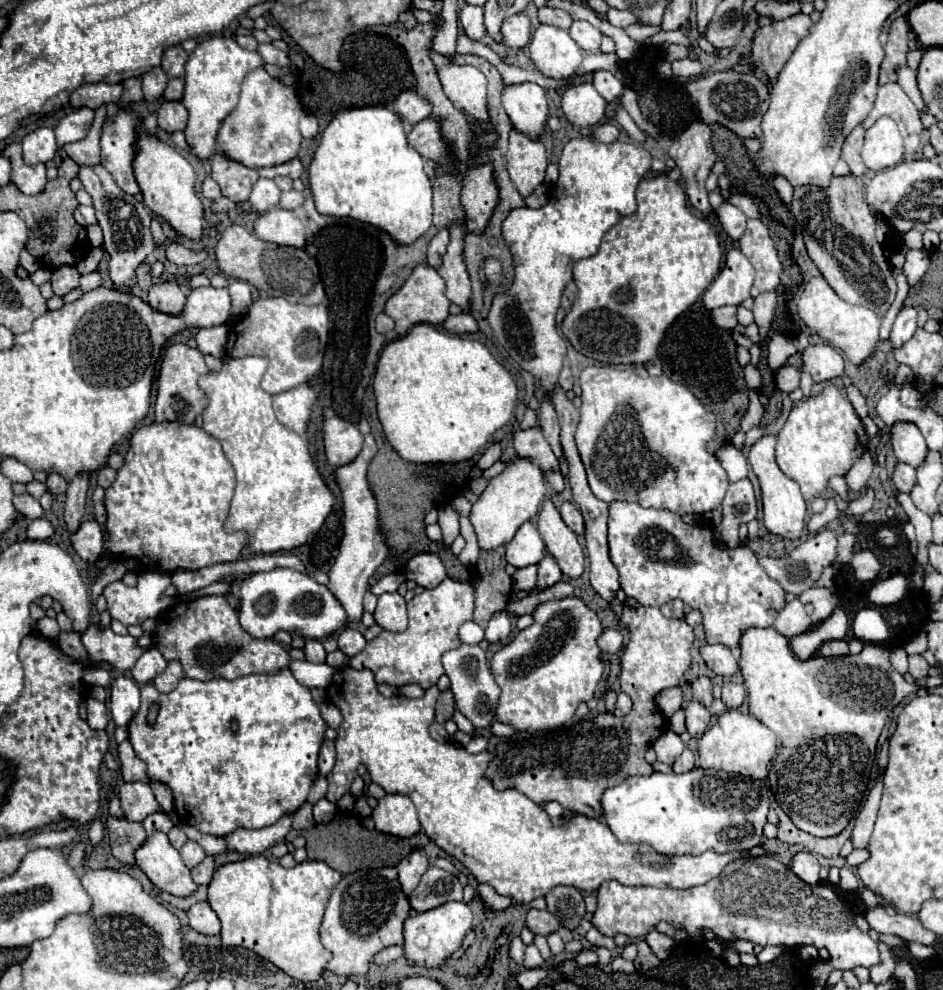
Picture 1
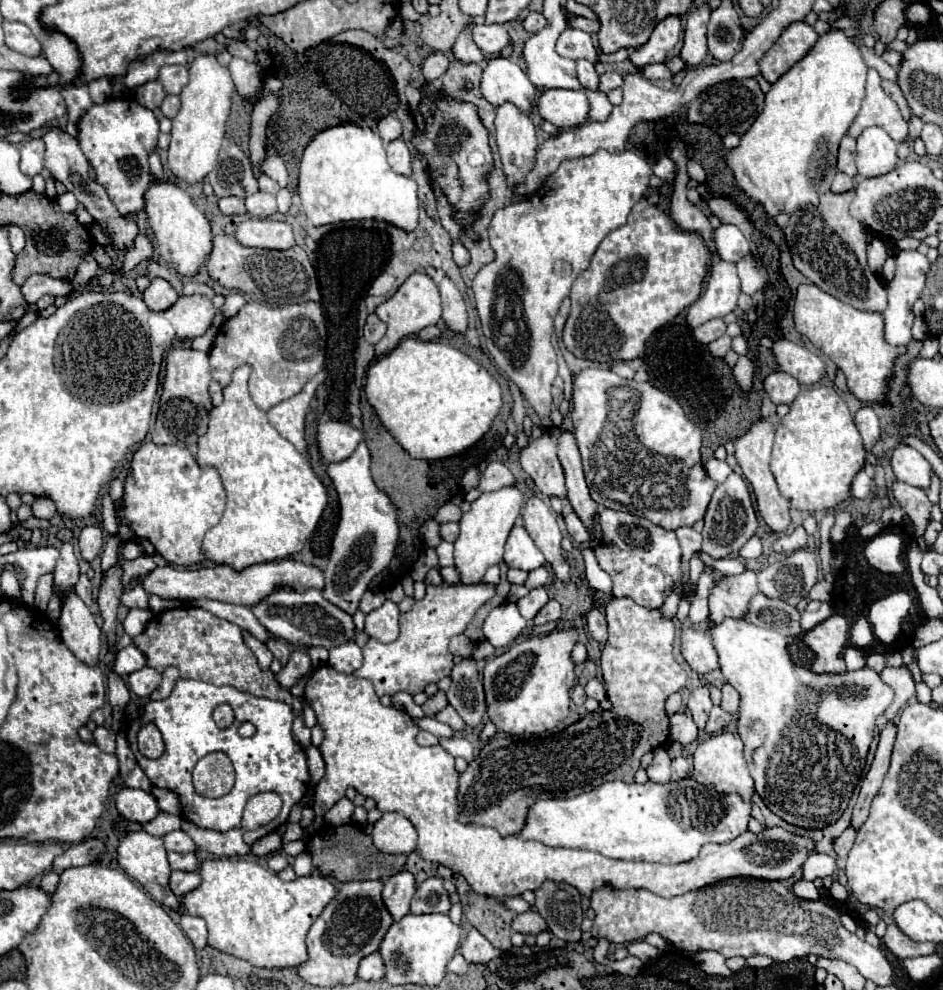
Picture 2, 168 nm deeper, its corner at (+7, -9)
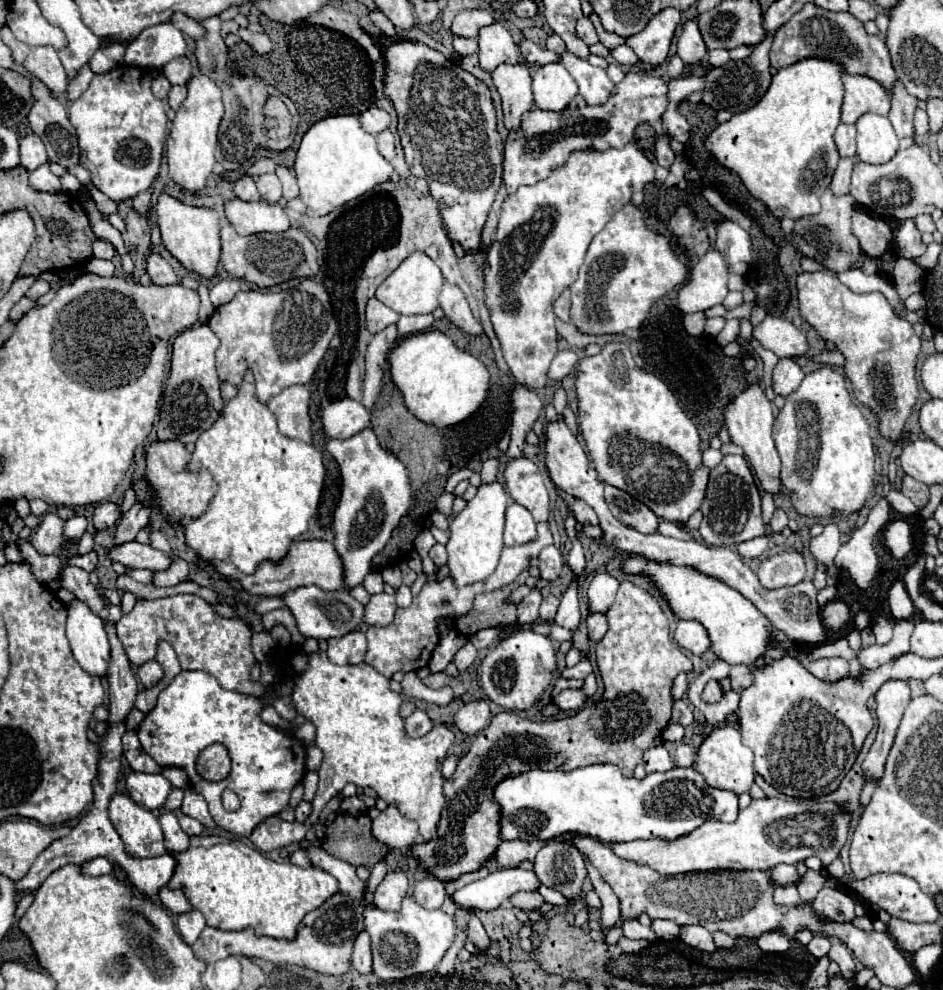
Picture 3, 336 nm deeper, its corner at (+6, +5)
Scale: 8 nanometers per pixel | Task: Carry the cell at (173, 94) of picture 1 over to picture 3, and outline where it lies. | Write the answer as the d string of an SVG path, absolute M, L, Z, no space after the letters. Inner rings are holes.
M172 86L172 90L170 90L170 94L168 94L168 102L170 102L170 106L174 108L174 110L178 110L180 108L180 104L186 100L186 86Z

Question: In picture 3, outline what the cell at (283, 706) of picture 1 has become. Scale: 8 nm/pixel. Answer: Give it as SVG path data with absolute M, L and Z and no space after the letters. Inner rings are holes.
M180 672L172 680L172 684L158 696L156 708L142 720L142 724L138 728L138 738L142 742L142 748L160 766L176 766L176 768L186 770L192 788L206 798L214 822L218 826L226 828L228 832L238 834L238 836L246 836L246 838L252 834L252 830L262 820L266 820L270 816L276 816L288 804L292 788L298 782L302 782L302 778L306 774L306 754L304 754L302 744L296 738L286 736L282 730L264 724L262 718L260 718L260 712L262 712L262 702L258 698L246 696L246 694L240 694L240 692L224 690L218 684L218 680L214 680L214 676L210 676L206 672ZM214 742L224 744L226 750L230 752L232 766L230 766L230 774L226 776L226 786L220 786L218 782L208 782L208 780L200 778L200 774L196 772L196 758L198 758L198 754L206 746L210 746ZM224 788L230 788L230 790L234 790L238 794L240 808L236 812L224 810L224 806L222 806L222 792L224 792Z

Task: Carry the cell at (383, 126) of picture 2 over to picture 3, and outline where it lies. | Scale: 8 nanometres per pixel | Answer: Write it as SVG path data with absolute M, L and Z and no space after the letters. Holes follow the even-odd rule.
M376 106L368 108L368 110L362 112L358 118L360 118L362 128L364 128L366 132L370 132L370 134L378 134L378 132L386 130L388 124L390 124L390 116L388 116L384 110L376 108Z

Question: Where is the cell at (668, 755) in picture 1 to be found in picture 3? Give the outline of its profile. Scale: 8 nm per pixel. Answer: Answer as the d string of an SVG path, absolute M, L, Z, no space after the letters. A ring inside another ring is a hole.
M654 746L644 752L644 768L646 772L668 772L674 766L666 746Z

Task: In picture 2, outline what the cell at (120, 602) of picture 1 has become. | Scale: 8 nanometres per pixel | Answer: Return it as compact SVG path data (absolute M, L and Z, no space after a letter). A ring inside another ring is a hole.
M137 580L133 584L131 590L123 590L121 592L121 604L127 608L127 610L133 610L133 608L141 608L141 610L151 610L149 606L149 592L141 586L141 582Z

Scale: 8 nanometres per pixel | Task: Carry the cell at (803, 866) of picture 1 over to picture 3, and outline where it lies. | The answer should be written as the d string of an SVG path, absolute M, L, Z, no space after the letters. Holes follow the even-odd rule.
M808 870L806 876L804 876L804 880L798 884L800 900L802 900L804 904L812 902L814 896L818 894L818 890L820 890L822 886L826 886L826 884L828 884L828 880L824 878L822 872L812 872L812 870Z

